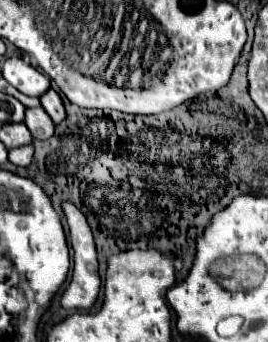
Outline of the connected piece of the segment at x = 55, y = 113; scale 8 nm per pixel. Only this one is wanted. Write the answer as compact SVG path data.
M48 90L46 94L40 96L40 102L42 102L42 108L46 110L46 114L52 118L54 124L60 124L64 118L66 118L66 110L64 110L64 104L60 100L60 96L56 94L56 90Z

